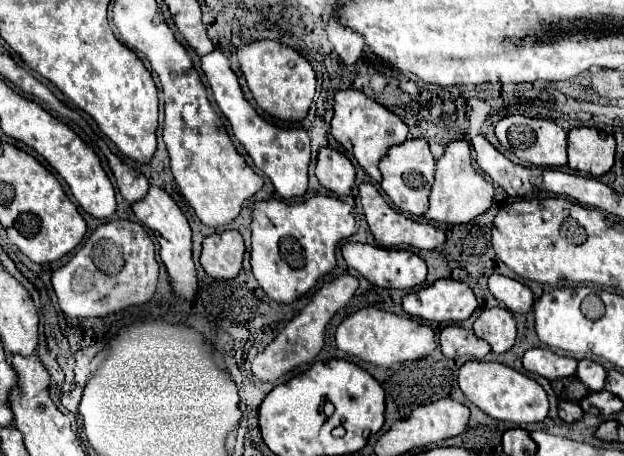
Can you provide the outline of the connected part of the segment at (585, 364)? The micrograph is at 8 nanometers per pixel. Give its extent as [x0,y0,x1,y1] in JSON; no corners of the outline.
[578,360,606,392]

